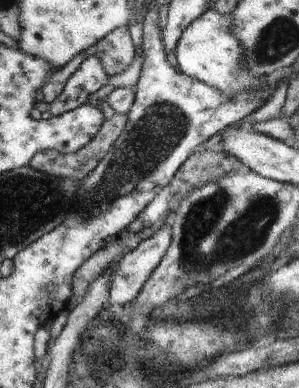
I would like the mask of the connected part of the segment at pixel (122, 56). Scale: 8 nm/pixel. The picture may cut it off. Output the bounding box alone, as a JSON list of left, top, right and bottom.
[96,27,135,76]

